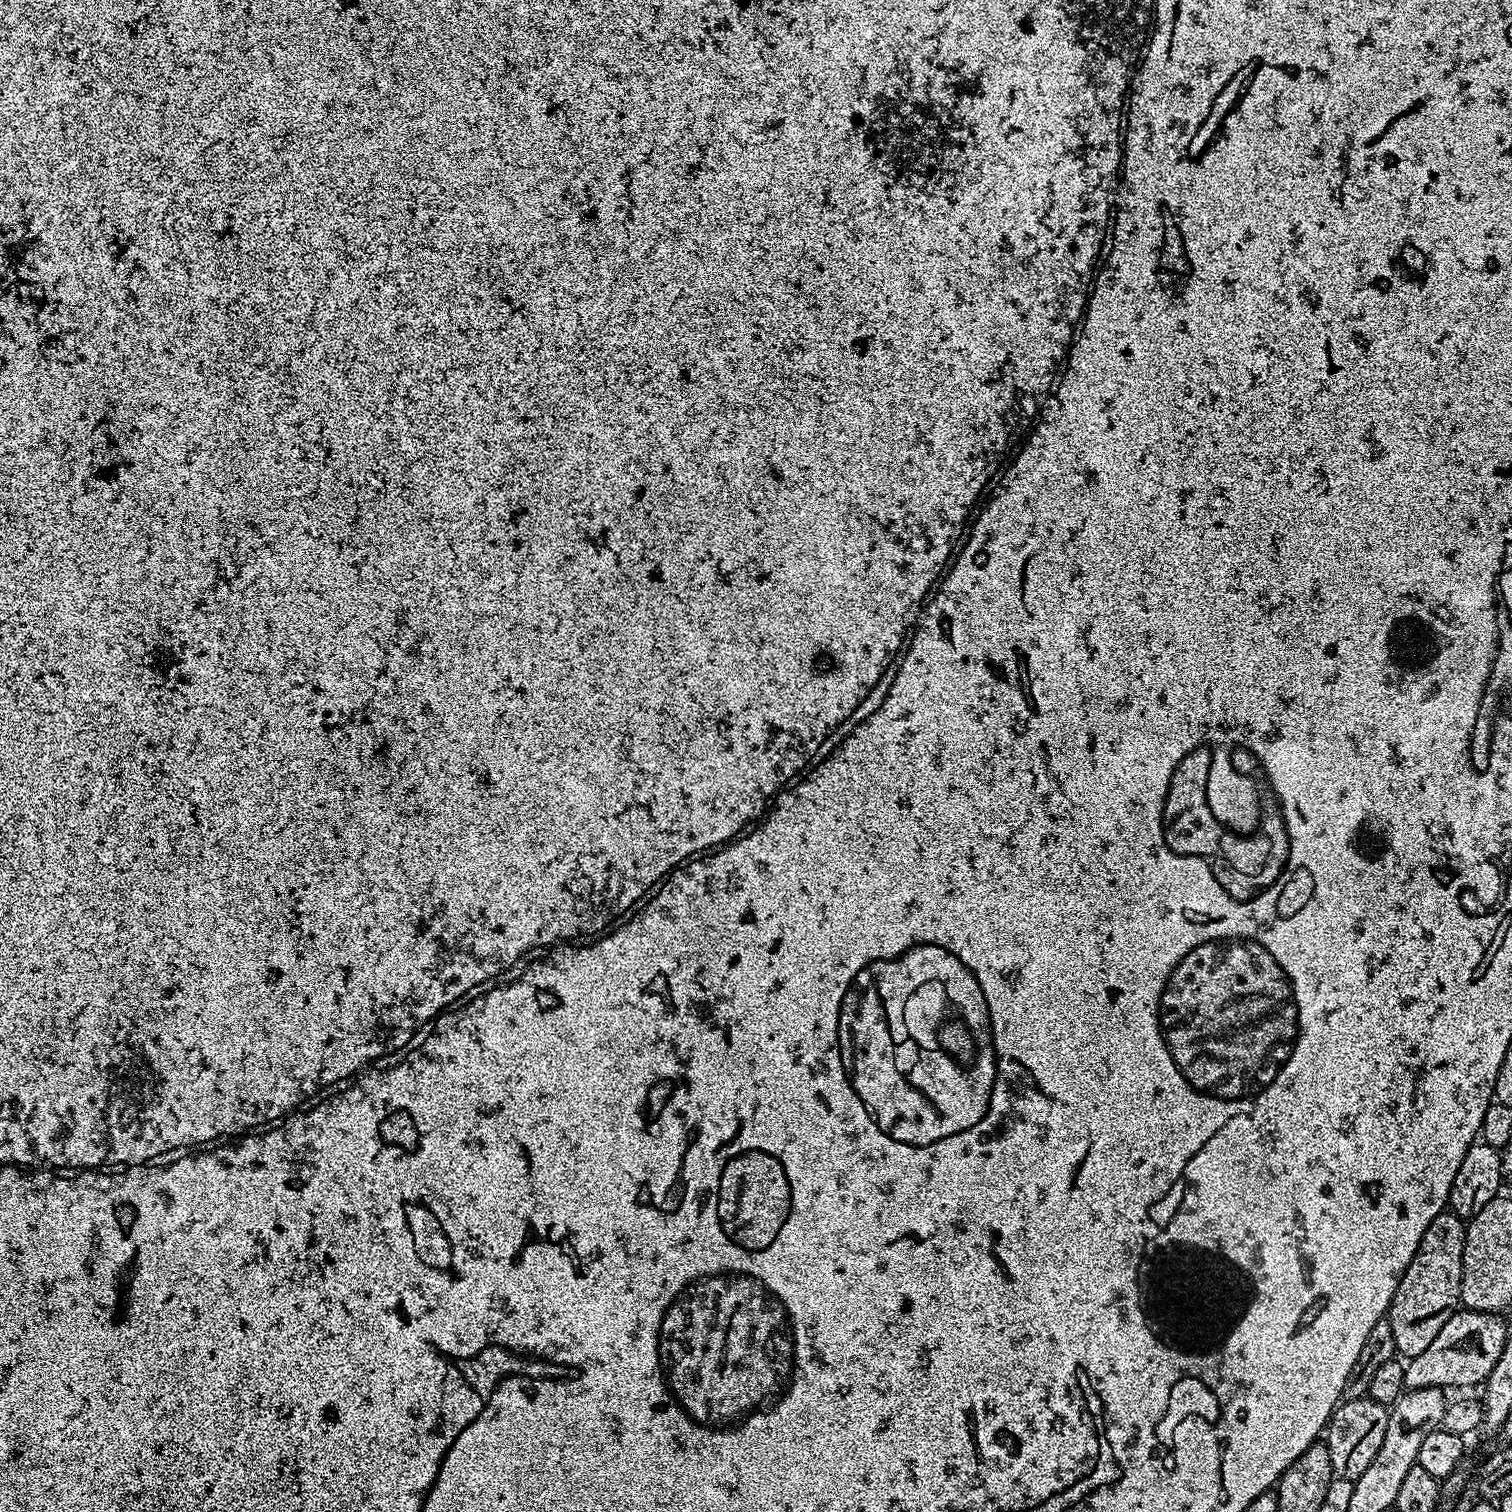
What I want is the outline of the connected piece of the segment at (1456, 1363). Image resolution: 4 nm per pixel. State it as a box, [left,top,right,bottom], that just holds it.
[1404,1310,1509,1390]

